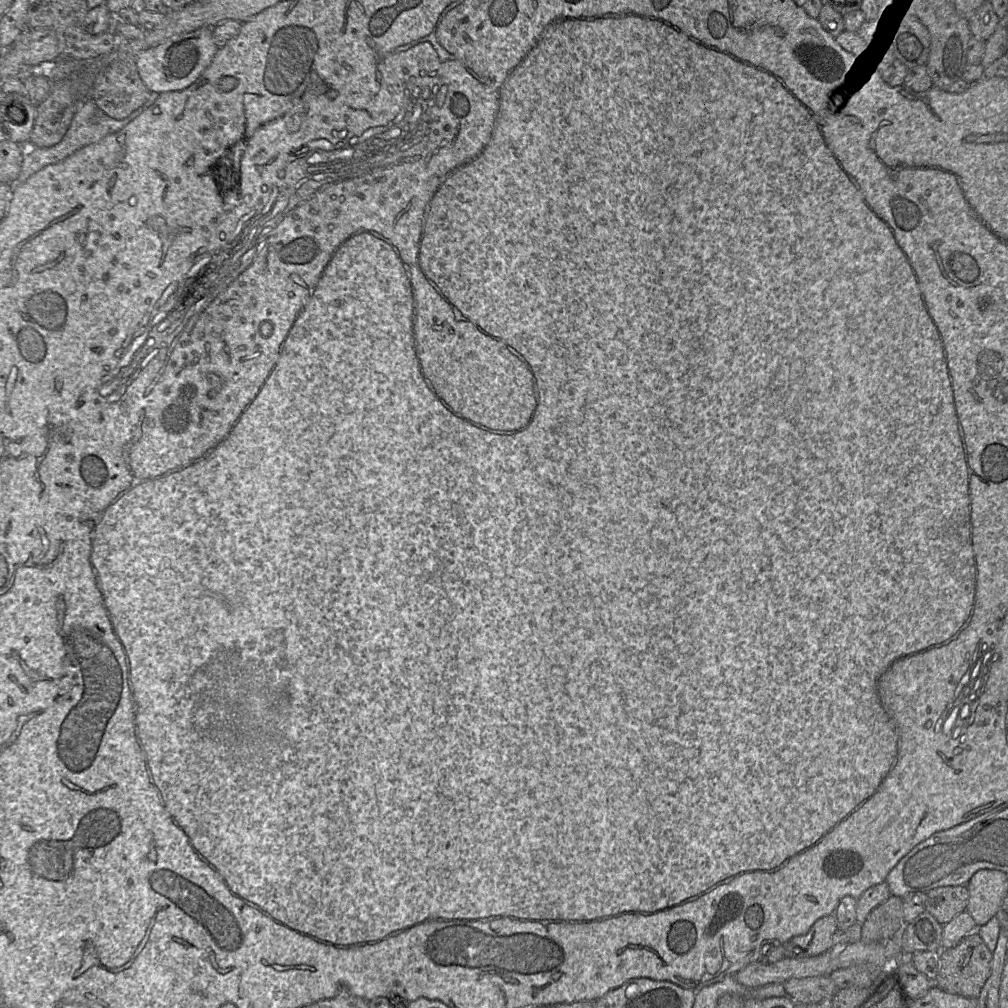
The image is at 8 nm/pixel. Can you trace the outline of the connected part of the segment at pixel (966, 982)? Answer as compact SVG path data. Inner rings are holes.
M977 930L970 933L957 945L939 951L938 973L933 985L945 992L969 998L977 998L992 969L991 952Z

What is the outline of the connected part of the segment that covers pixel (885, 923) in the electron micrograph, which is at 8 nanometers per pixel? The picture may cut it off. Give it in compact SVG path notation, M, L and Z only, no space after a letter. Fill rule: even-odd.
M891 895L868 914L861 925L861 940L872 943L889 939L905 924L902 897Z

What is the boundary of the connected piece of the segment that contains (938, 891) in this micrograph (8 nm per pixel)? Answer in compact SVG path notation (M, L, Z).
M967 885L938 887L926 894L926 911L942 925L966 911L969 901Z

